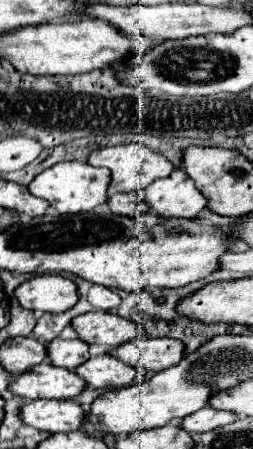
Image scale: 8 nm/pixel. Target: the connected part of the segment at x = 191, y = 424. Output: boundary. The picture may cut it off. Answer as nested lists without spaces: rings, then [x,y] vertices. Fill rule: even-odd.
[[[204,406],[202,410],[188,414],[186,418],[180,418],[178,426],[186,432],[208,432],[208,430],[214,430],[216,426],[224,426],[224,424],[232,422],[234,418],[236,418],[236,414]]]

